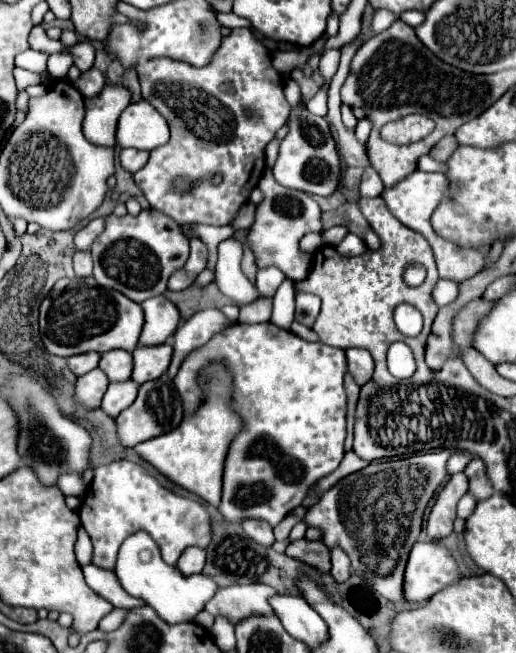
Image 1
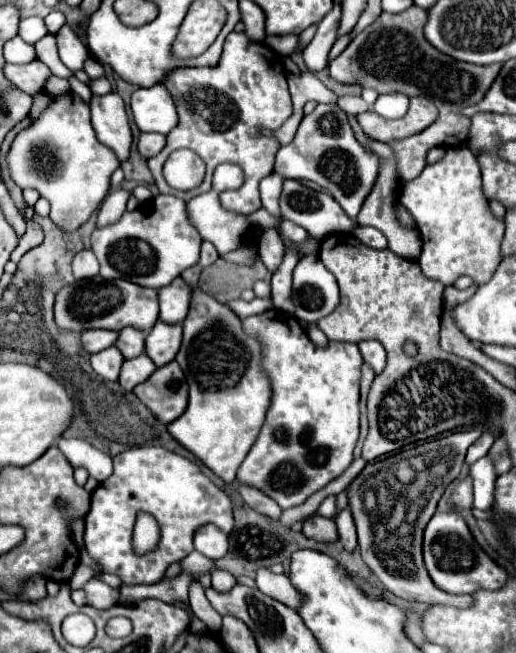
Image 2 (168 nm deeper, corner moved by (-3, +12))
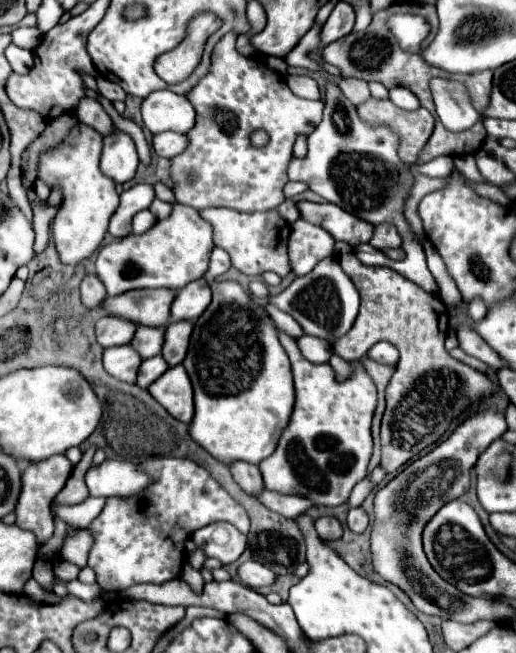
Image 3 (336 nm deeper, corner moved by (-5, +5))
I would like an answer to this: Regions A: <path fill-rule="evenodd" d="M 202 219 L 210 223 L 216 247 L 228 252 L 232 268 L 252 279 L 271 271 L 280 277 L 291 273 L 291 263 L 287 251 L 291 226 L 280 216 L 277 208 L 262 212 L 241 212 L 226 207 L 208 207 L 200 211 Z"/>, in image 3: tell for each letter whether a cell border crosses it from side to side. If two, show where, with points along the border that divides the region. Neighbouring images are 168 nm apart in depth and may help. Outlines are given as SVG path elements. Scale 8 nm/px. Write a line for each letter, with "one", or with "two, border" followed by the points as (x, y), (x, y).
A: one

